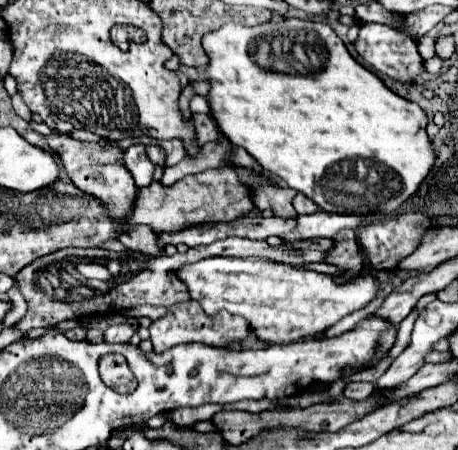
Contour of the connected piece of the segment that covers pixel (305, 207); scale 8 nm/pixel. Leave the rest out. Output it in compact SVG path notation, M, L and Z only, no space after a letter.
M296 193L292 205L294 205L294 209L296 209L298 215L310 215L310 213L316 213L318 211L318 205L312 199L304 197L302 193Z

